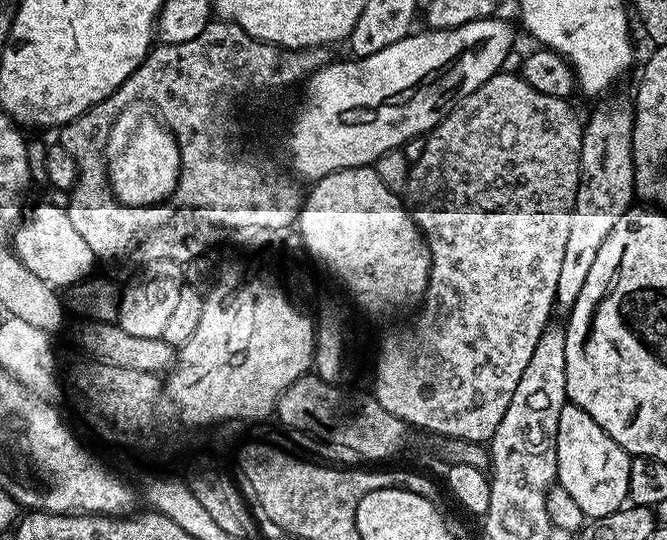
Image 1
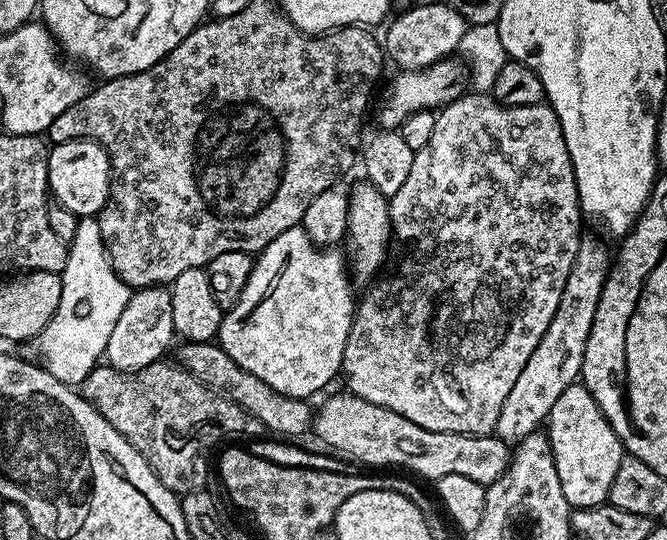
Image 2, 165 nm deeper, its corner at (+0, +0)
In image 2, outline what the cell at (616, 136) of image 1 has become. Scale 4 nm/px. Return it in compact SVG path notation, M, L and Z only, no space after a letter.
M581 235L570 278L566 278L566 286L562 290L562 302L558 302L558 310L554 310L554 318L550 320L542 342L538 342L534 354L530 354L530 362L522 366L518 382L514 382L510 394L506 394L506 402L502 402L502 414L498 414L494 435L505 444L514 446L526 438L526 434L537 431L547 421L562 390L581 379L586 338L590 338L590 326L594 326L594 314L598 314L598 298L602 298L602 286L609 271L610 252L608 256L607 246L596 236Z

